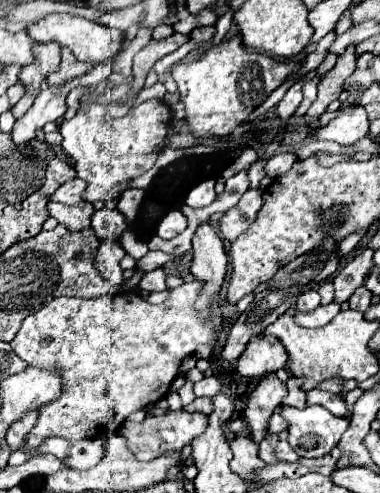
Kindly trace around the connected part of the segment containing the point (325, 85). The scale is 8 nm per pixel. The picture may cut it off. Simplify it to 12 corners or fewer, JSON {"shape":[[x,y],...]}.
{"shape":[[354,45],[318,83],[318,99],[306,117],[316,119],[338,99],[356,65]]}

